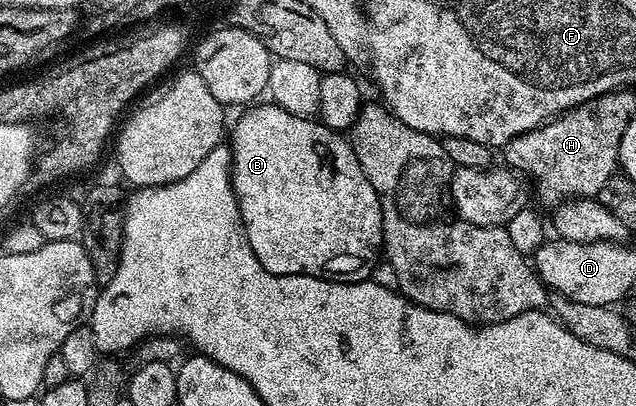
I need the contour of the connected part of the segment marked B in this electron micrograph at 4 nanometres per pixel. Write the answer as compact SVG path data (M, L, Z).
M252 104L243 111L244 115L236 122L236 127L231 127L230 138L232 134L232 143L230 149L232 152L232 187L238 200L238 208L242 216L242 224L246 236L250 240L250 248L254 248L254 256L258 256L262 268L266 268L275 274L313 274L315 278L325 277L329 280L339 279L341 276L351 276L356 280L364 280L369 277L370 271L378 264L376 257L381 257L384 244L384 218L380 212L380 201L366 176L362 172L362 164L352 156L351 141L343 133L331 130L329 126L309 116L303 118L297 114L289 114L286 108L275 104L260 106L261 104Z

